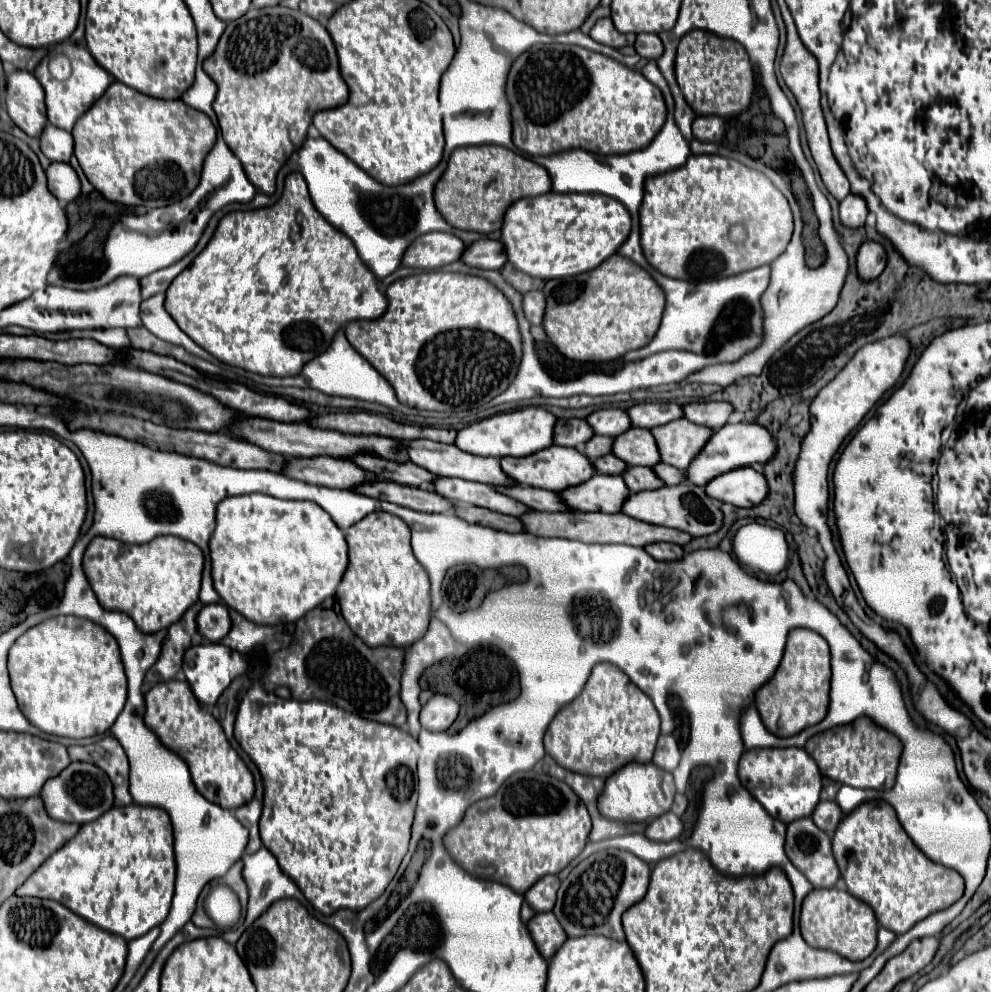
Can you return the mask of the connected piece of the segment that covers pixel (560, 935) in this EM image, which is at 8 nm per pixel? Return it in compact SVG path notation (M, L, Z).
M540 912L540 914L532 916L526 926L528 926L528 932L530 932L530 936L544 960L550 960L554 956L554 952L566 940L562 926L558 924L558 920L552 912L544 912L544 914Z

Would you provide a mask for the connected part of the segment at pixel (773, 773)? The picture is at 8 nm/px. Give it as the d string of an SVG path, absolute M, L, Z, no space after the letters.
M752 748L744 750L738 766L738 776L744 788L766 808L768 814L782 822L792 822L810 816L820 800L822 776L804 748Z

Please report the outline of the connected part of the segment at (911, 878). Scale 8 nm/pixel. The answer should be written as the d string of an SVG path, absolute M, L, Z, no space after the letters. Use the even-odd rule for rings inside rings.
M884 800L864 802L850 814L844 814L844 820L840 820L840 828L836 828L836 834L832 838L832 852L840 868L840 876L844 878L848 886L848 892L860 898L862 902L870 904L880 926L884 926L886 930L892 930L894 934L908 932L916 922L924 920L932 912L952 906L964 894L962 876L956 870L950 870L926 858L924 852L916 848L916 844L900 826L894 808Z

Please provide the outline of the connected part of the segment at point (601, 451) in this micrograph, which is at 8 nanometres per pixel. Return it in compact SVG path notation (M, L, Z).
M592 436L592 440L588 440L588 444L584 444L584 454L594 462L596 458L604 456L604 454L610 454L610 448L612 448L612 438L608 436Z

